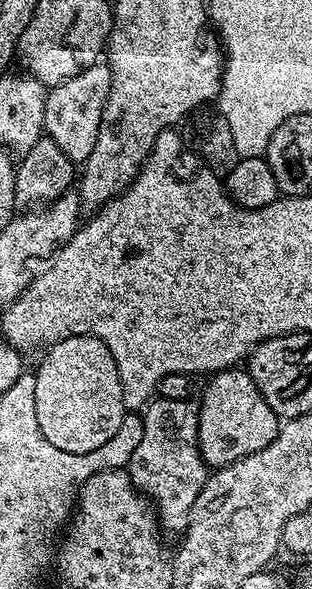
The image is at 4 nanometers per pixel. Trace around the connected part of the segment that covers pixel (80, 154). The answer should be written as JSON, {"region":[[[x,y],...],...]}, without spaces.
{"region":[[[100,62],[73,74],[65,82],[54,85],[46,93],[44,102],[44,133],[65,153],[76,166],[82,166],[97,146],[97,134],[101,130],[103,111],[111,89],[111,69]]]}

